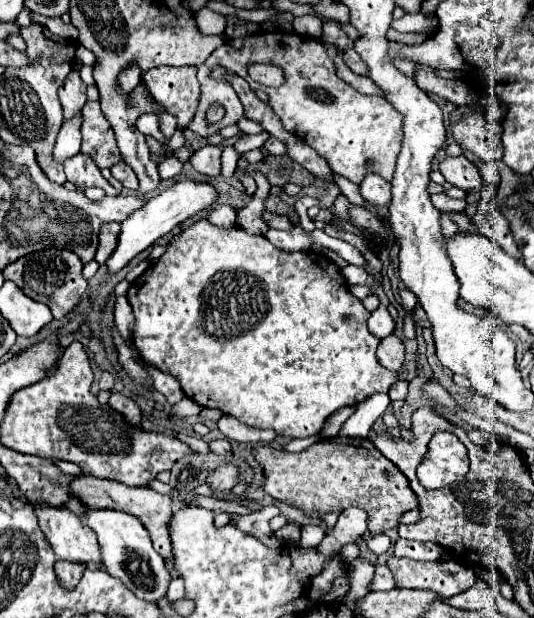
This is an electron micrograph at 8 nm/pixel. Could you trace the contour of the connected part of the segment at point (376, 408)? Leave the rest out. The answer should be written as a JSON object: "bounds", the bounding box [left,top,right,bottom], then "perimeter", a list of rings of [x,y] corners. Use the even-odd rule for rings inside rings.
{"bounds":[340,394,390,438],"perimeter":[[[372,394],[372,396],[368,396],[364,402],[360,402],[356,406],[354,416],[350,416],[348,422],[342,426],[340,436],[366,438],[372,424],[388,410],[388,406],[390,406],[388,394]]]}

